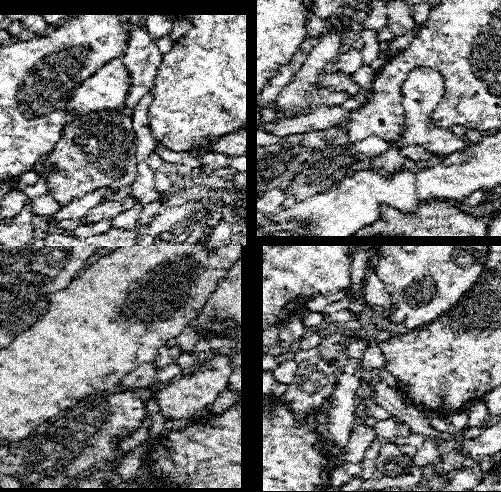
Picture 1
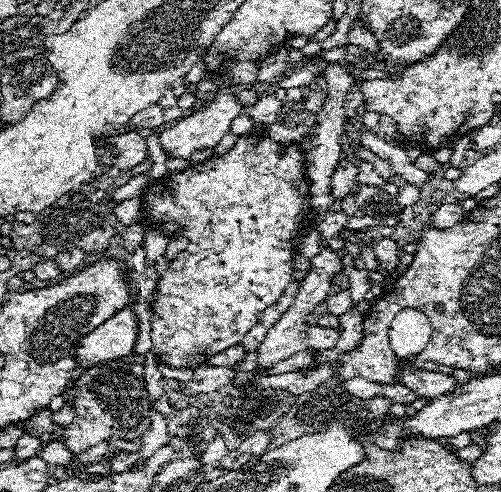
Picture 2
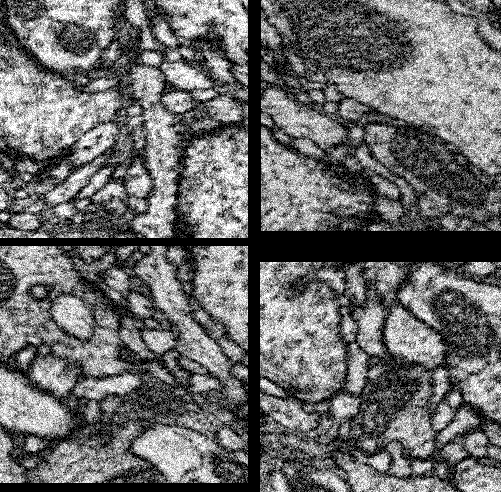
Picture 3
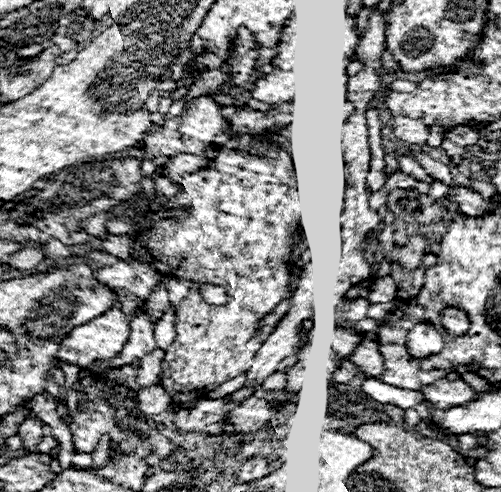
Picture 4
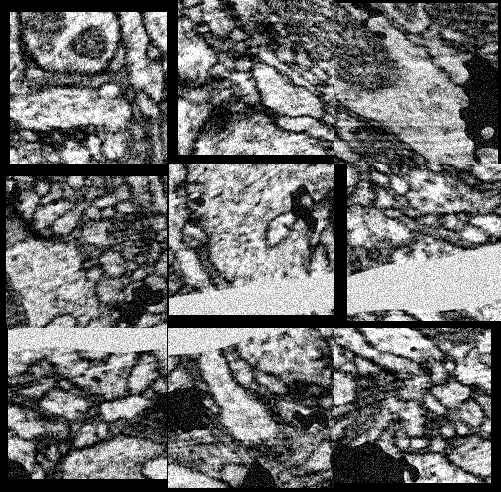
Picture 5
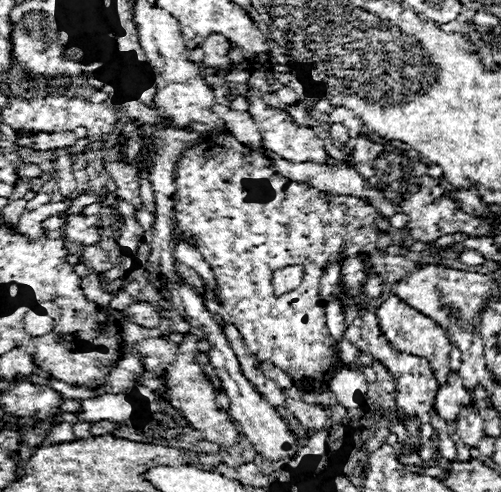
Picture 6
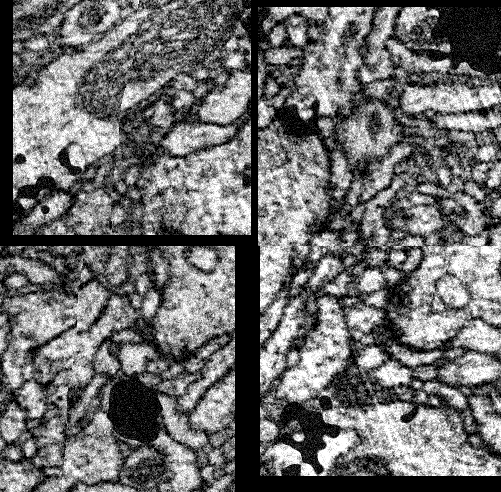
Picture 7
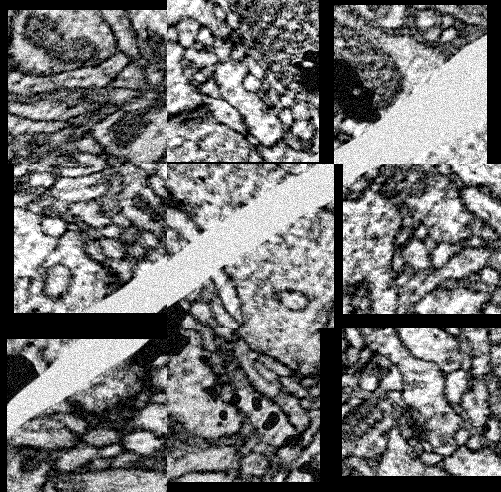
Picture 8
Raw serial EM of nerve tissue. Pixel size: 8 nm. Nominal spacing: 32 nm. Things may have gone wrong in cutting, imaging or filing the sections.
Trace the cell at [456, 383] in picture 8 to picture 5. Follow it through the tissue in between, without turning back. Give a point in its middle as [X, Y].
[449, 393]

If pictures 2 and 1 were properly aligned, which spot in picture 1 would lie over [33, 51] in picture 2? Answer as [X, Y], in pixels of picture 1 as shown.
[16, 276]

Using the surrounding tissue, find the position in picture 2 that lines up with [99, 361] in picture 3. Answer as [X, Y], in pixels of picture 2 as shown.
[386, 369]

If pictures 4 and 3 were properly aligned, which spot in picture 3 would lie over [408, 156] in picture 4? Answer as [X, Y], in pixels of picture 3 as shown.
[96, 173]

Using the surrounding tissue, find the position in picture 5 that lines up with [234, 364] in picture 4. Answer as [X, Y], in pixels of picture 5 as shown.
[263, 358]

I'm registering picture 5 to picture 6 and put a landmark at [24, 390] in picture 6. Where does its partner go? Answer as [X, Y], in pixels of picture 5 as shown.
[54, 396]

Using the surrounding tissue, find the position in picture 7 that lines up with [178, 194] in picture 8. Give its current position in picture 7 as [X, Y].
[324, 215]

